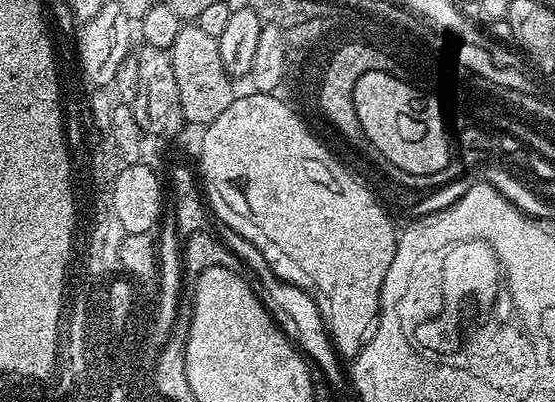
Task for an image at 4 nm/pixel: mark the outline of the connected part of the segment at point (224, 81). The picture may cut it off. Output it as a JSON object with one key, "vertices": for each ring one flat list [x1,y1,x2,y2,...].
{"vertices":[[183,24,180,28,180,36,170,45,170,59,172,60,172,72,176,75,176,85,180,92,180,108,182,117,197,128,205,128,234,103,236,91,235,79,224,66,224,60,220,58,218,39,208,36,197,24]]}

